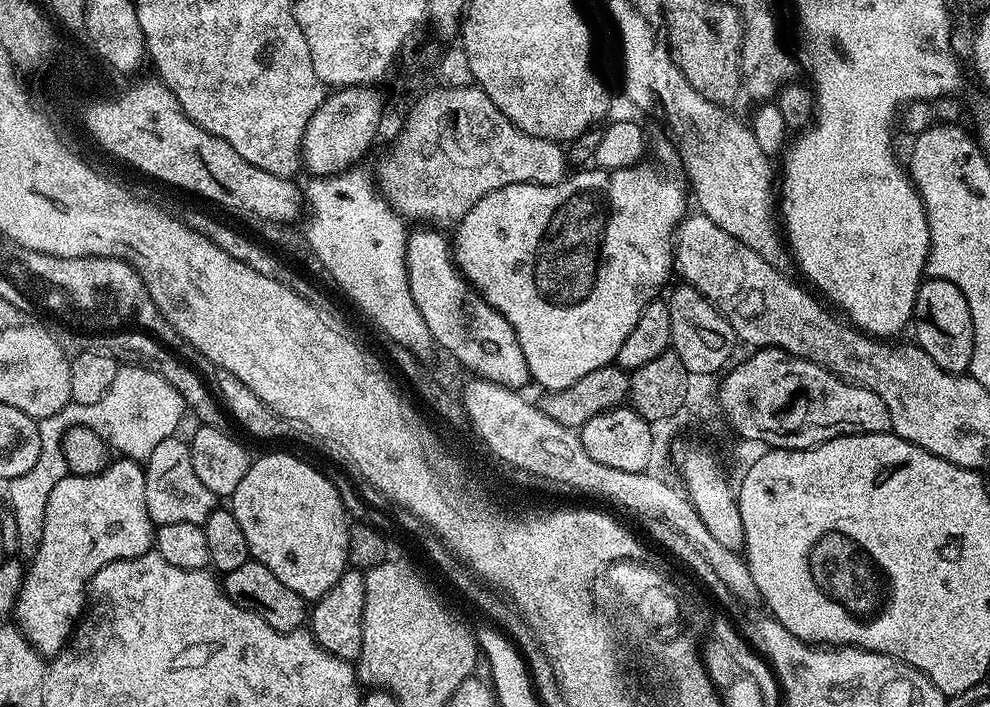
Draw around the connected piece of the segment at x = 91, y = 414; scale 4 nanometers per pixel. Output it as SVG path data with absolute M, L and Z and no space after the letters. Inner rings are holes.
M120 366L114 374L114 382L110 382L110 390L106 390L98 402L90 402L90 406L70 403L58 414L39 421L38 462L34 462L26 474L6 484L6 495L14 510L16 539L21 545L24 543L25 553L35 552L42 542L50 490L54 490L54 486L58 486L58 482L69 475L64 457L64 435L71 428L94 430L94 434L105 440L113 453L129 460L147 462L150 454L154 454L154 446L158 446L158 442L166 442L166 438L177 435L176 427L183 422L184 416L186 418L182 396L162 376L150 369Z

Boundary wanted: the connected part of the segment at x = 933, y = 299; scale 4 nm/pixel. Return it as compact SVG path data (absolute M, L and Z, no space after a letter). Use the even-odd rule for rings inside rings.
M928 278L921 283L916 295L914 328L915 324L915 343L942 371L957 374L967 373L970 366L970 354L974 346L972 315L962 290L958 290L958 286L954 286L954 282Z

